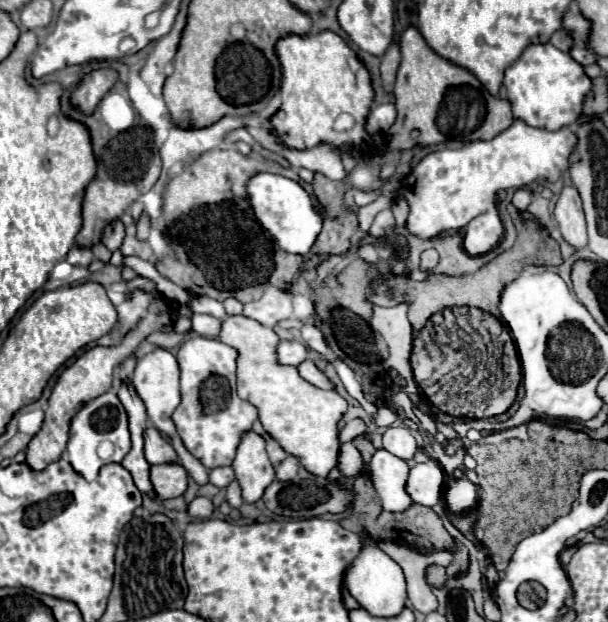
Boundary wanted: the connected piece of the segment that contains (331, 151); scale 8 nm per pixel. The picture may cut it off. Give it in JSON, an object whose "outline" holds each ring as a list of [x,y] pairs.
{"outline":[[[321,143],[313,149],[307,149],[307,151],[283,149],[281,155],[289,161],[291,169],[305,167],[309,171],[319,171],[329,179],[343,179],[345,177],[345,167],[343,167],[343,161],[341,161],[341,153],[335,145]]]}

